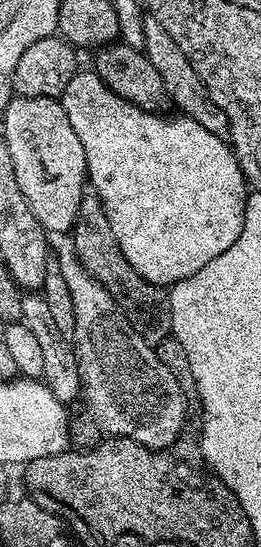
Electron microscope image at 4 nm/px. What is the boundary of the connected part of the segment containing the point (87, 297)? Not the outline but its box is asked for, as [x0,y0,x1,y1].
[54,236,186,449]

